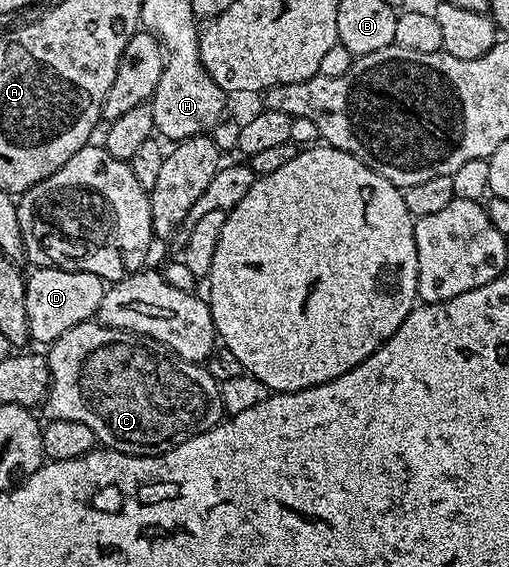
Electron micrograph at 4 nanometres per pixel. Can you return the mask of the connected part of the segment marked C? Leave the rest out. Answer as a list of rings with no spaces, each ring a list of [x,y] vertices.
[[[90,321],[75,325],[75,329],[67,329],[63,337],[56,339],[47,351],[49,367],[49,386],[48,395],[43,404],[43,411],[49,419],[66,419],[67,421],[83,421],[83,425],[91,428],[91,433],[95,433],[98,444],[102,448],[118,451],[124,455],[162,455],[195,437],[204,431],[210,431],[222,422],[225,415],[225,406],[221,400],[221,385],[218,376],[213,376],[208,371],[208,366],[192,363],[186,359],[179,358],[170,352],[168,347],[162,343],[157,343],[147,335],[136,335],[130,331],[120,330],[118,328],[107,327],[100,321]]]

